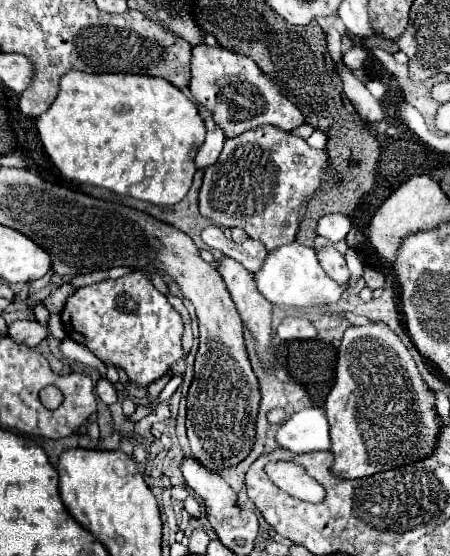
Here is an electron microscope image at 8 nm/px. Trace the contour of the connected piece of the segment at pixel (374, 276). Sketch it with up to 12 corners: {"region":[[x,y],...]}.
{"region":[[364,268],[366,286],[372,290],[384,286],[384,274]]}

